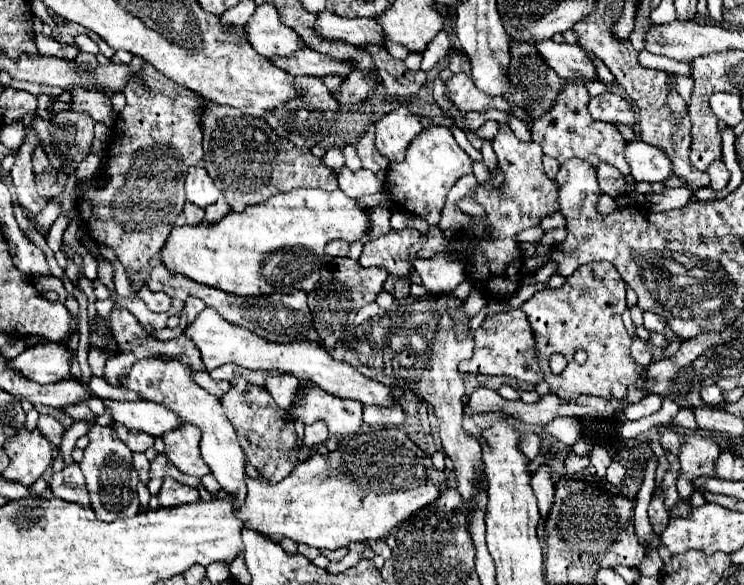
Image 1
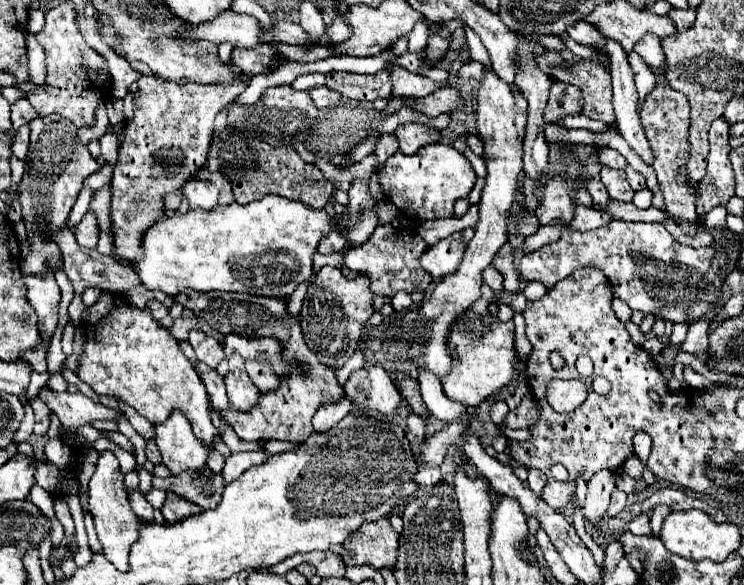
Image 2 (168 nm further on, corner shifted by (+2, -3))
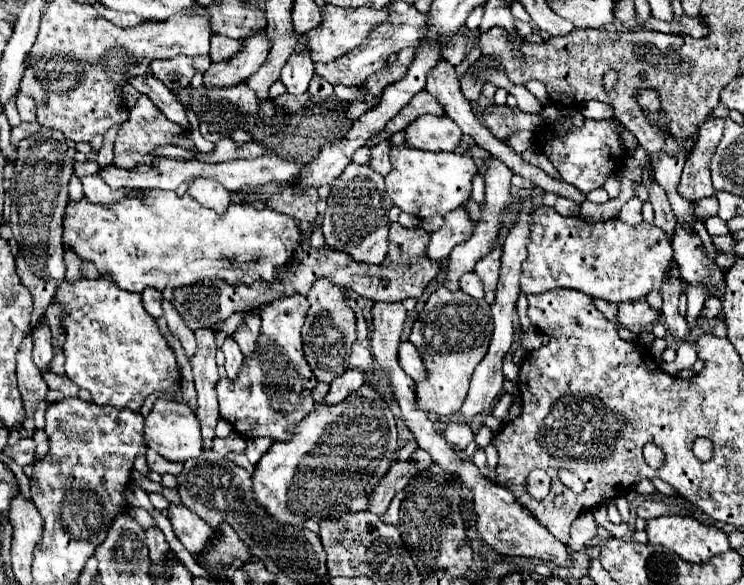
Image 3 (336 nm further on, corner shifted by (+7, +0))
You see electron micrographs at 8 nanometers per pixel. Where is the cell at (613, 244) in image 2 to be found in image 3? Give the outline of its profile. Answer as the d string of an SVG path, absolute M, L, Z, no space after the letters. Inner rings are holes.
M540 206L534 212L534 228L528 244L528 258L522 264L520 292L524 294L540 294L552 288L574 288L590 298L602 298L608 302L638 302L650 294L650 290L660 290L668 272L674 266L672 244L670 238L660 232L654 224L640 222L638 226L624 224L622 220L606 220L606 222L586 222L582 218L564 218L554 208Z

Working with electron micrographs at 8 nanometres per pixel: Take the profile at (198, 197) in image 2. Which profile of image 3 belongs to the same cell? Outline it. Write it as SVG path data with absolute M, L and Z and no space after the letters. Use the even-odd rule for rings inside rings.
M196 178L190 188L188 188L188 194L198 202L202 204L204 208L212 208L214 212L222 214L228 204L230 204L230 192L224 190L216 180L210 180L210 178Z

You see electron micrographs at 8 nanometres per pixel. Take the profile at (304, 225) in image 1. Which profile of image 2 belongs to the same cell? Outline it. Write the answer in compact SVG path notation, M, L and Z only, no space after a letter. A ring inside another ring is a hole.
M267 195L247 205L221 205L213 213L189 209L185 215L175 211L163 215L143 233L143 257L133 261L133 269L147 289L161 289L175 297L185 289L193 291L253 291L257 295L283 297L291 295L297 285L311 277L311 257L319 241L335 229L335 221L325 211L313 211L303 203L285 197Z

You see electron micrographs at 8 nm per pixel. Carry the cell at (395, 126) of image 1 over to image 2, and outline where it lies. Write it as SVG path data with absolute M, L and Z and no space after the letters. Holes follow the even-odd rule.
M421 123L399 125L395 135L399 139L399 149L407 155L413 155L417 149L421 149L425 145L441 141L441 131L439 129L429 127L429 125L421 125Z

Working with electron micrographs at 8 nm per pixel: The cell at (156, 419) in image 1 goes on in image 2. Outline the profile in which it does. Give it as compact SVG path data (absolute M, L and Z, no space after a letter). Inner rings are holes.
M41 389L39 395L41 399L45 399L45 405L49 405L51 411L55 411L57 417L61 419L63 431L69 431L69 433L75 433L79 427L95 419L115 421L119 415L115 409L109 409L101 403L93 403L83 393L67 393L67 391L57 393L51 389Z

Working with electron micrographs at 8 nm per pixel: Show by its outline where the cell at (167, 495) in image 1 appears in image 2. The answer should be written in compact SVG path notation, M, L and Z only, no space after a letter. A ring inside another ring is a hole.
M167 493L167 499L165 499L165 505L161 507L161 513L165 517L167 523L177 523L185 517L191 517L191 515L199 515L203 509L195 503L189 503L185 501L183 497L179 495L173 495L173 493Z

